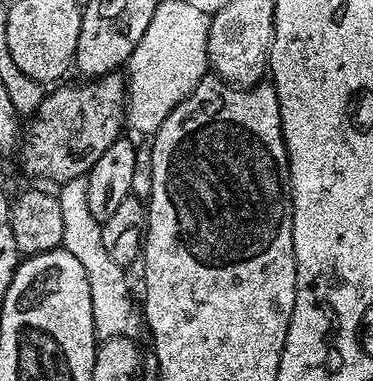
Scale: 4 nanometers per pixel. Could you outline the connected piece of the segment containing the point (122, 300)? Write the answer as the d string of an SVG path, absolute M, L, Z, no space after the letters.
M85 178L67 179L57 188L60 201L60 213L64 217L64 237L62 247L80 265L84 265L84 273L88 273L88 289L92 289L92 325L95 336L99 340L111 339L117 335L127 334L130 327L130 314L134 311L134 303L130 300L130 283L126 280L127 268L116 265L112 257L108 257L108 249L104 249L102 223L90 212L88 201L88 185Z

